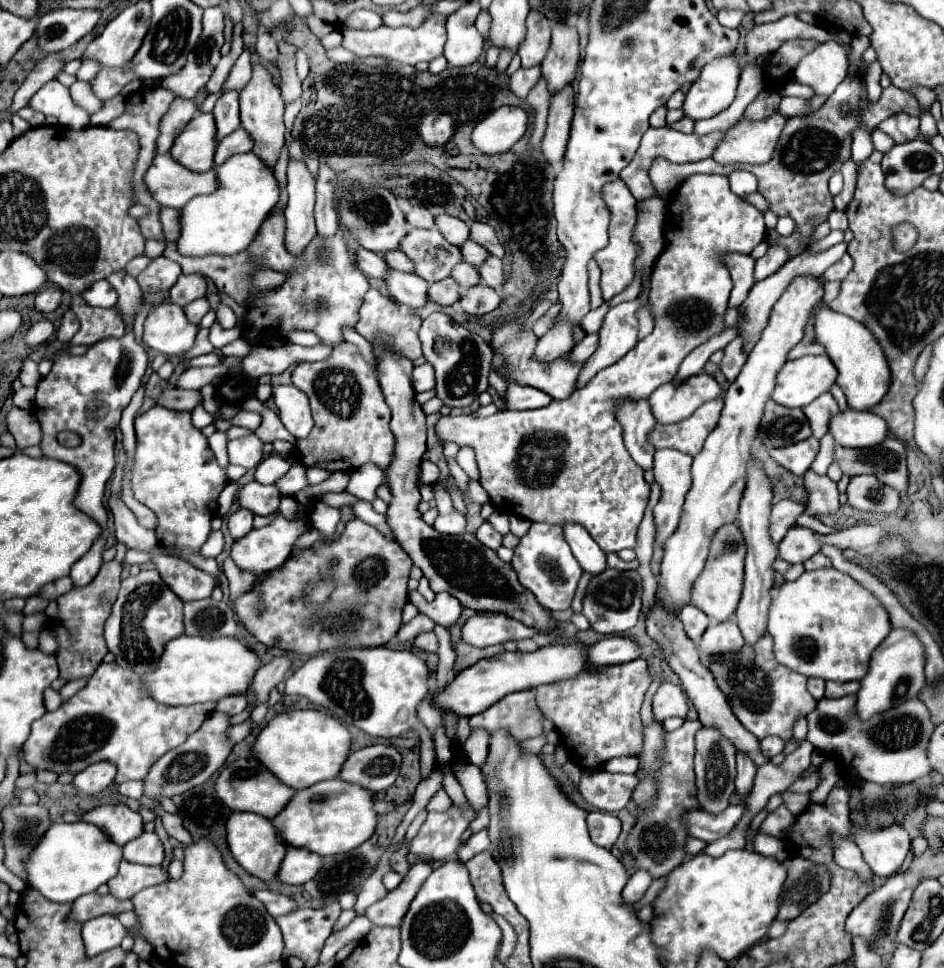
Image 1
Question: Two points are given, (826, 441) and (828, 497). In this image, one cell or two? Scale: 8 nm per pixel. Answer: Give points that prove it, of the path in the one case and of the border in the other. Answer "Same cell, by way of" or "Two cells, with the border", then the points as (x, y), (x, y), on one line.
Two cells, with the border (811, 469), (813, 472), (815, 472), (815, 474), (821, 476), (827, 475)

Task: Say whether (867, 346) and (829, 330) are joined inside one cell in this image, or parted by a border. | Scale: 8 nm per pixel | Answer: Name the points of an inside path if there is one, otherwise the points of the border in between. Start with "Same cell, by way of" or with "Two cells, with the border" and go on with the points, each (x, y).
Same cell, by way of (848, 342)

